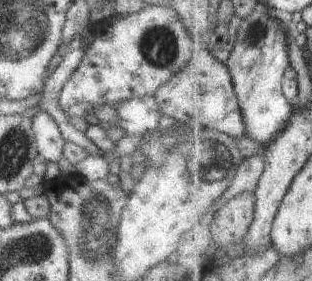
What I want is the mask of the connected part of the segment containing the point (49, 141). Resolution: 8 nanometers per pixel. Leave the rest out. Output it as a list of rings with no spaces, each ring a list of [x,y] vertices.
[[[45,111],[37,113],[32,118],[32,129],[39,155],[45,157],[47,162],[58,163],[59,159],[63,157],[66,141],[63,140],[53,117]]]

